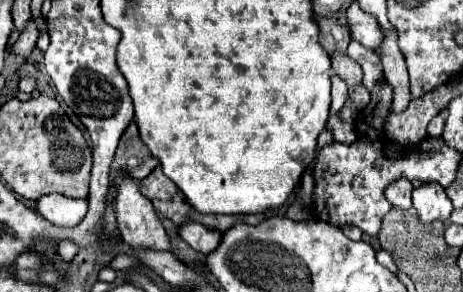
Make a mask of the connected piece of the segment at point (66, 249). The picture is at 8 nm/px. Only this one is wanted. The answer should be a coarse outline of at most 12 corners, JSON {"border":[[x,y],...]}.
{"border":[[69,240],[58,247],[59,256],[67,266],[78,251],[78,246]]}

